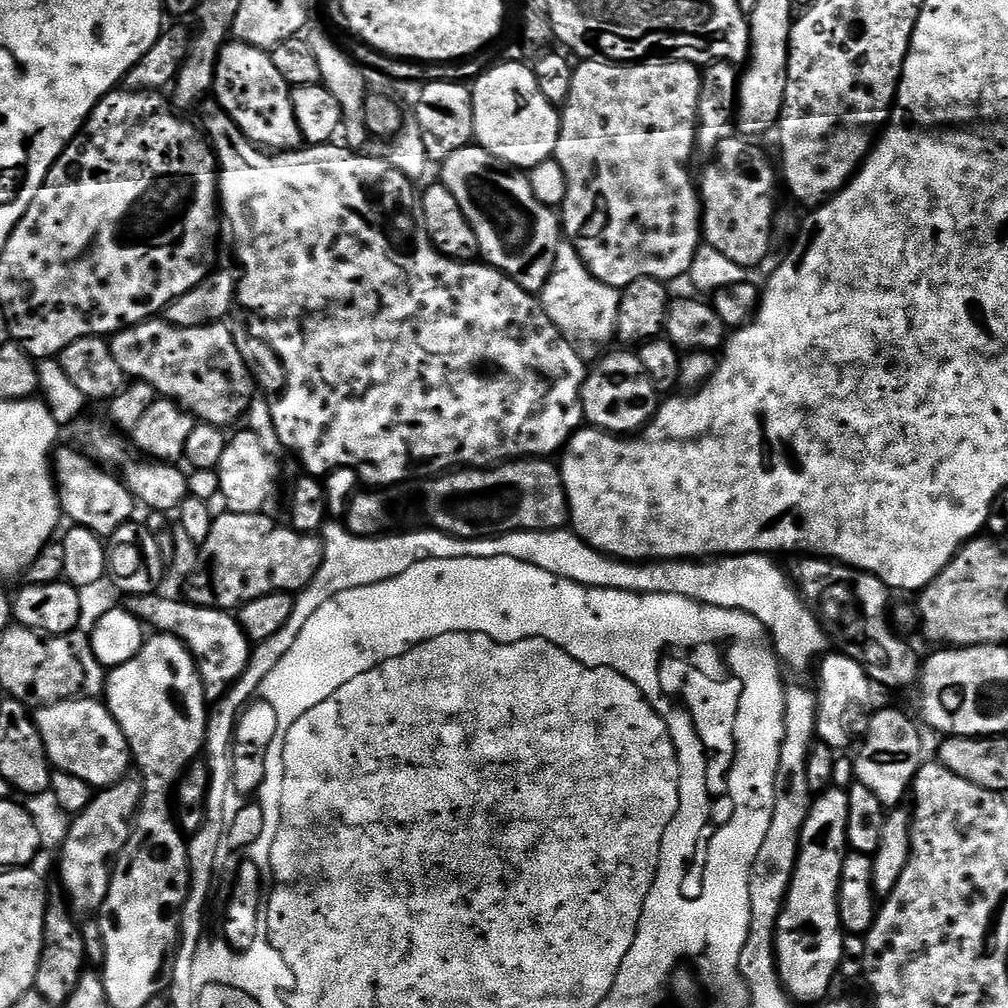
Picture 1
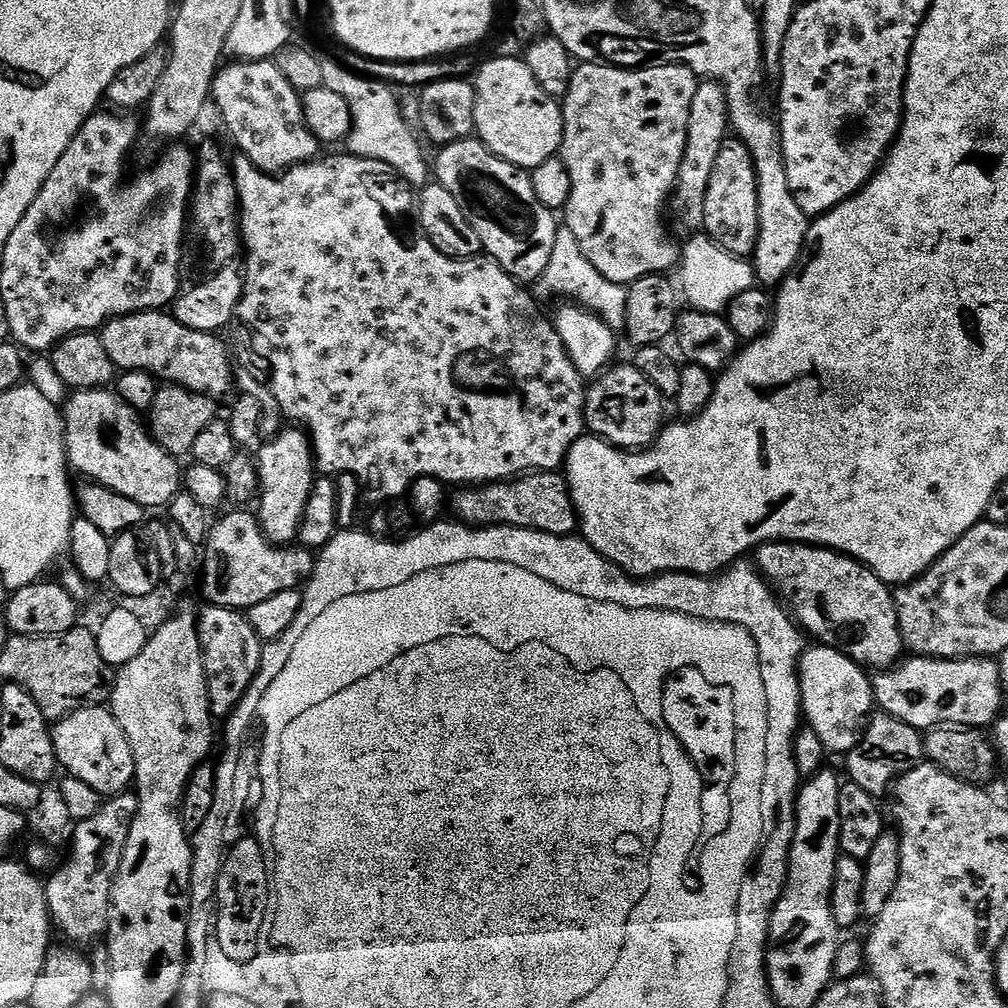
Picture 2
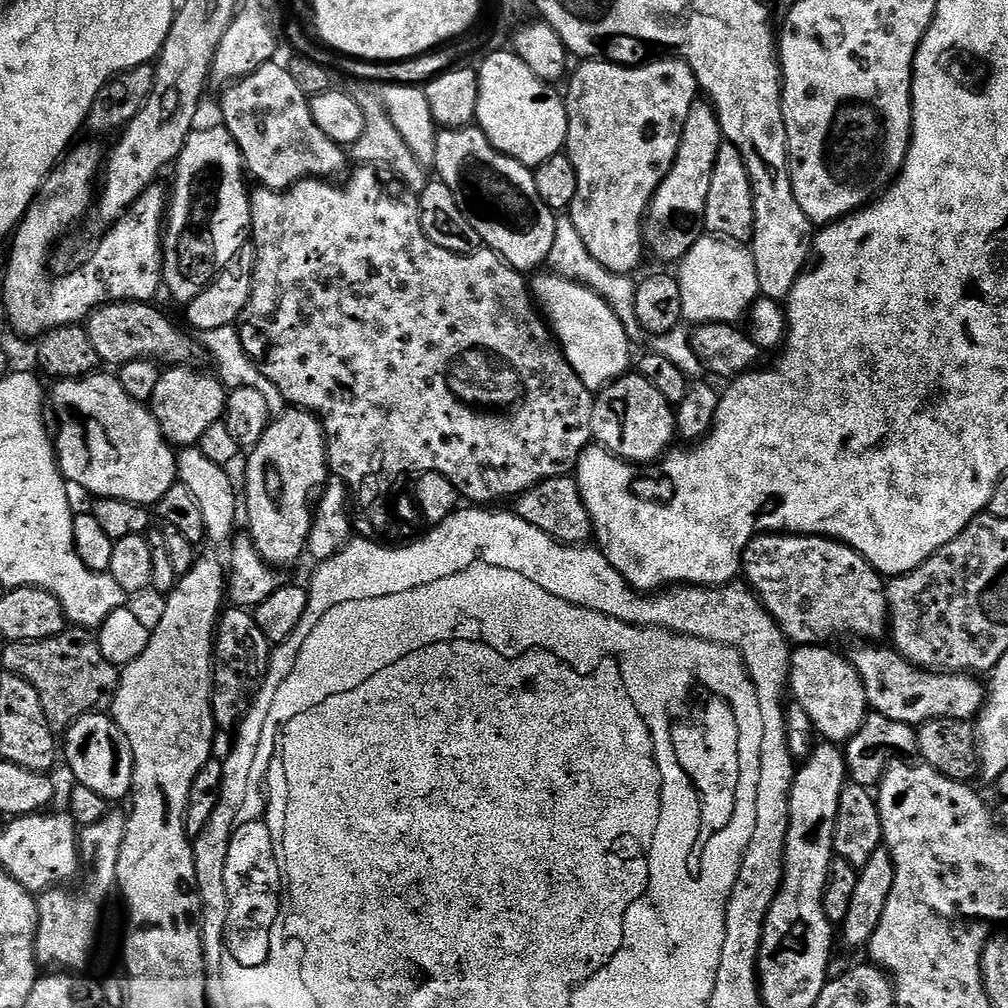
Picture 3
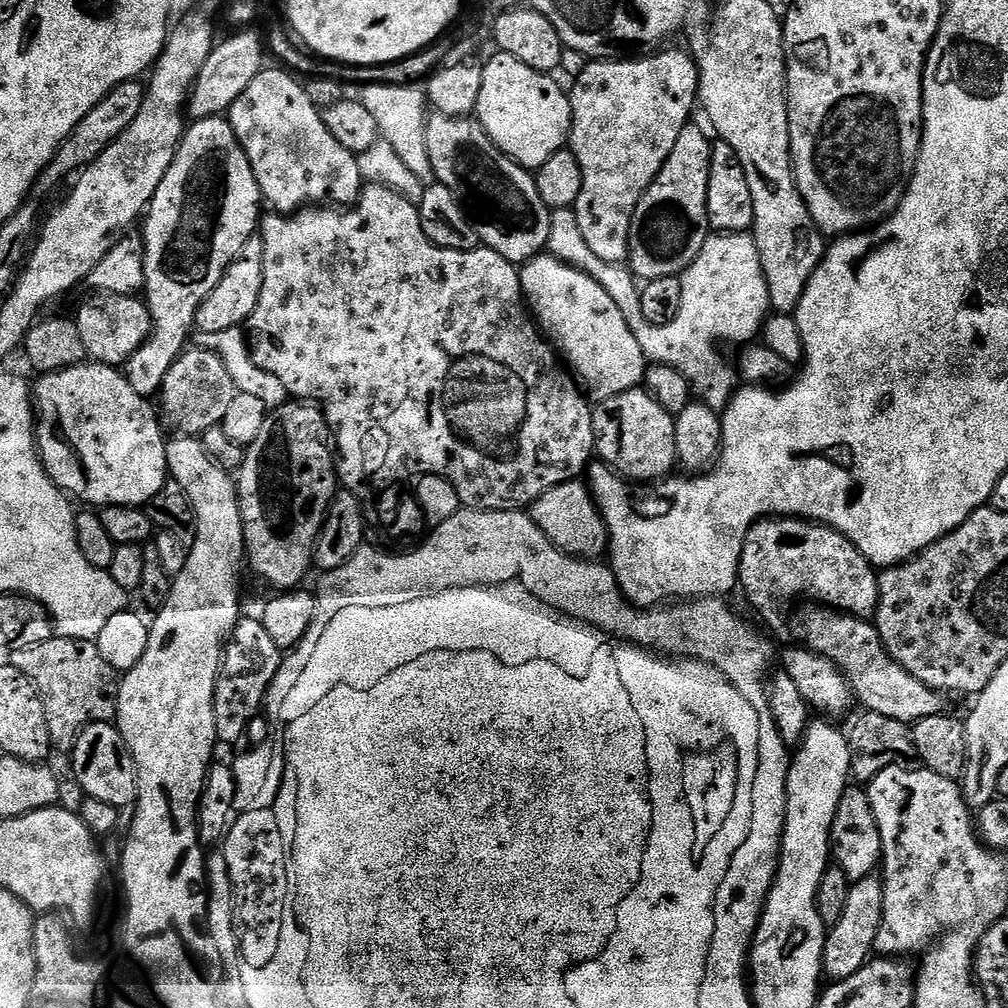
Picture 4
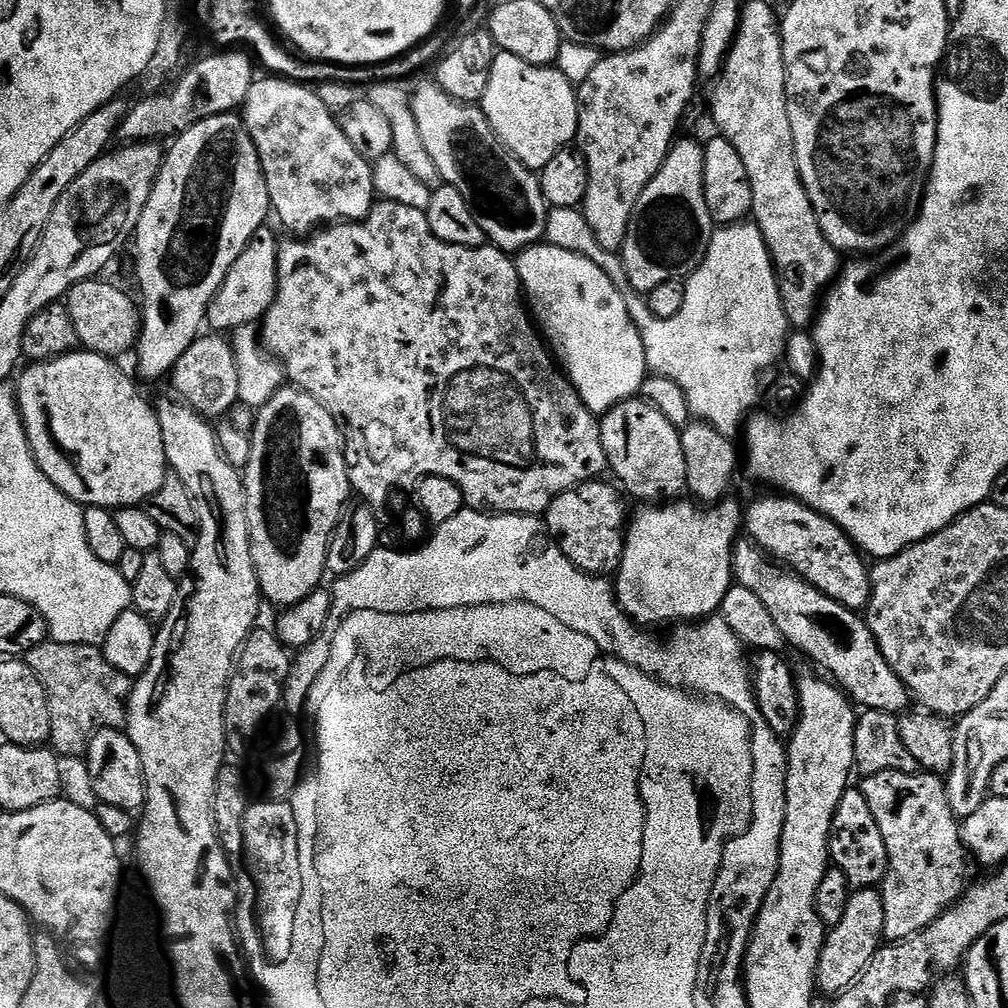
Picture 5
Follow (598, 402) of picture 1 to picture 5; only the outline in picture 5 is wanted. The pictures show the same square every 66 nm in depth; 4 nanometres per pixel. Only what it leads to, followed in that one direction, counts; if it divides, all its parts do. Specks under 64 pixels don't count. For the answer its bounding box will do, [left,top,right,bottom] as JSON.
[600,398,688,506]

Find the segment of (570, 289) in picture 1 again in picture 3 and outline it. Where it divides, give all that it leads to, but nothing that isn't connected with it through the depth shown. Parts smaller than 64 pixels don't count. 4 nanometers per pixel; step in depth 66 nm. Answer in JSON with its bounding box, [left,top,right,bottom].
[547,215,641,338]

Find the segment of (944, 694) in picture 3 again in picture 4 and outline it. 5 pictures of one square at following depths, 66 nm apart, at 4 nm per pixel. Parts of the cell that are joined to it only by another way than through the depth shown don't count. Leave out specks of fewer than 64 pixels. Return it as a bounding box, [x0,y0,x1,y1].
[803,606,941,726]

